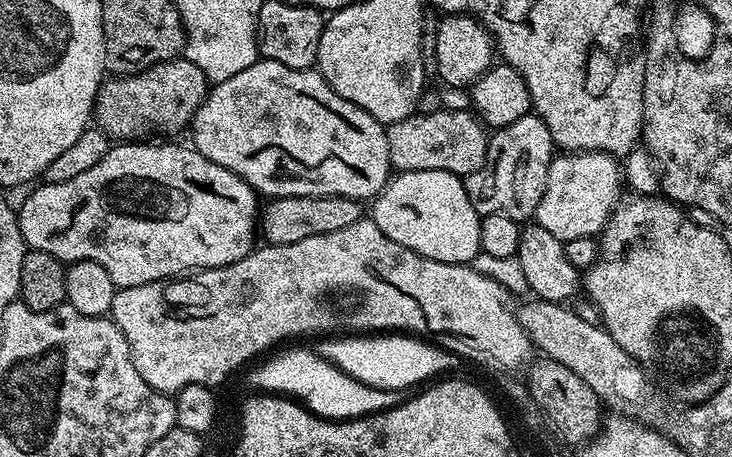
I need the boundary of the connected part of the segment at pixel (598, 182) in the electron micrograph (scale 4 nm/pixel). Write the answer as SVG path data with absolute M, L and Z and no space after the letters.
M564 152L553 155L546 174L546 190L538 202L535 223L550 230L562 241L574 238L596 238L603 233L608 219L622 199L622 164L608 152Z

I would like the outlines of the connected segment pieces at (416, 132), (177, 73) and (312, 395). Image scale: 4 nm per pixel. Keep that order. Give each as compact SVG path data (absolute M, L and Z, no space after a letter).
M445 106L438 114L413 114L402 118L402 122L387 125L390 162L397 173L414 170L446 170L450 174L466 178L474 174L488 160L489 129L475 111L463 112L460 108Z
M183 58L158 62L133 76L105 79L96 96L94 120L116 142L136 142L151 137L151 132L185 131L209 91L208 76L194 62Z
M311 347L292 348L289 352L280 352L273 360L265 359L265 364L257 363L248 376L248 384L260 394L279 394L289 397L323 420L357 420L360 416L373 416L375 412L385 412L398 406L402 396L394 390L382 390L350 378L338 366L326 362Z

